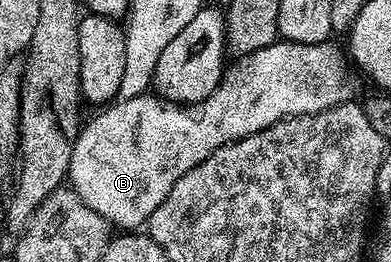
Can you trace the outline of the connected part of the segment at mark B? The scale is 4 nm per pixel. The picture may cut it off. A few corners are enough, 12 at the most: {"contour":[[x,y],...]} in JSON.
{"contour":[[326,43],[243,55],[201,103],[152,93],[79,130],[67,182],[120,229],[227,143],[348,87]]}

